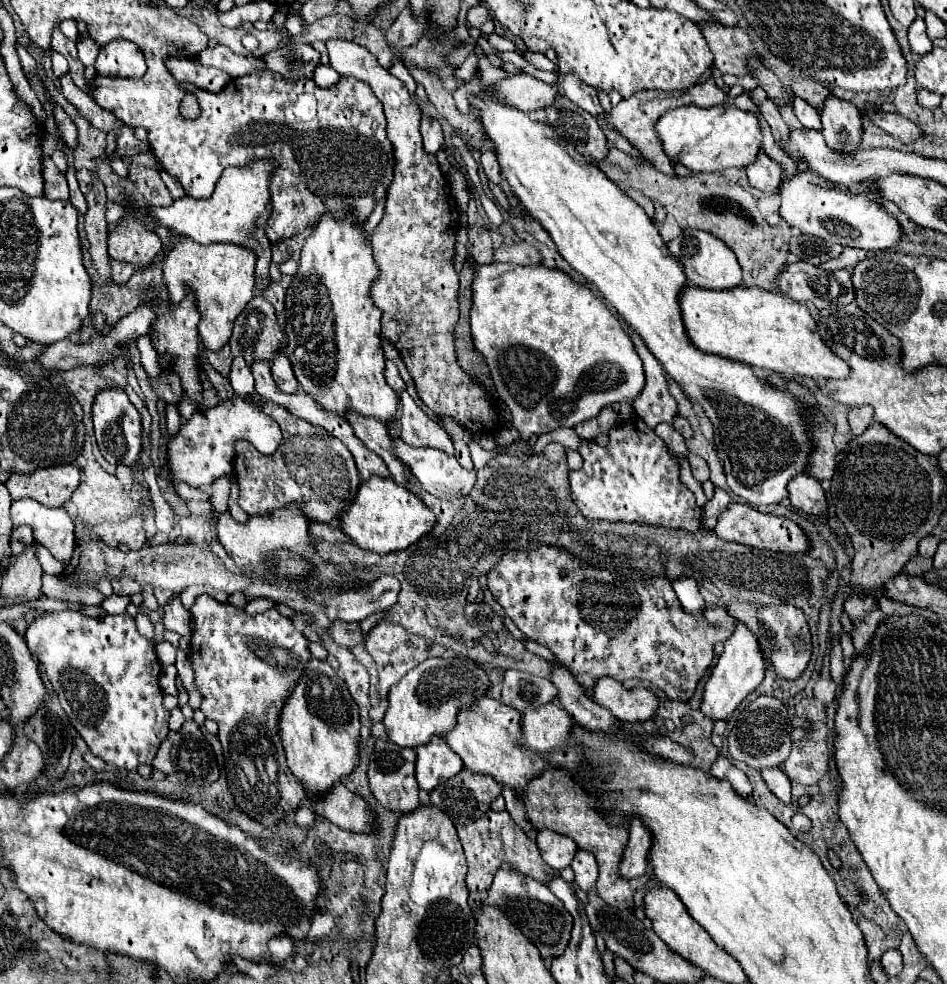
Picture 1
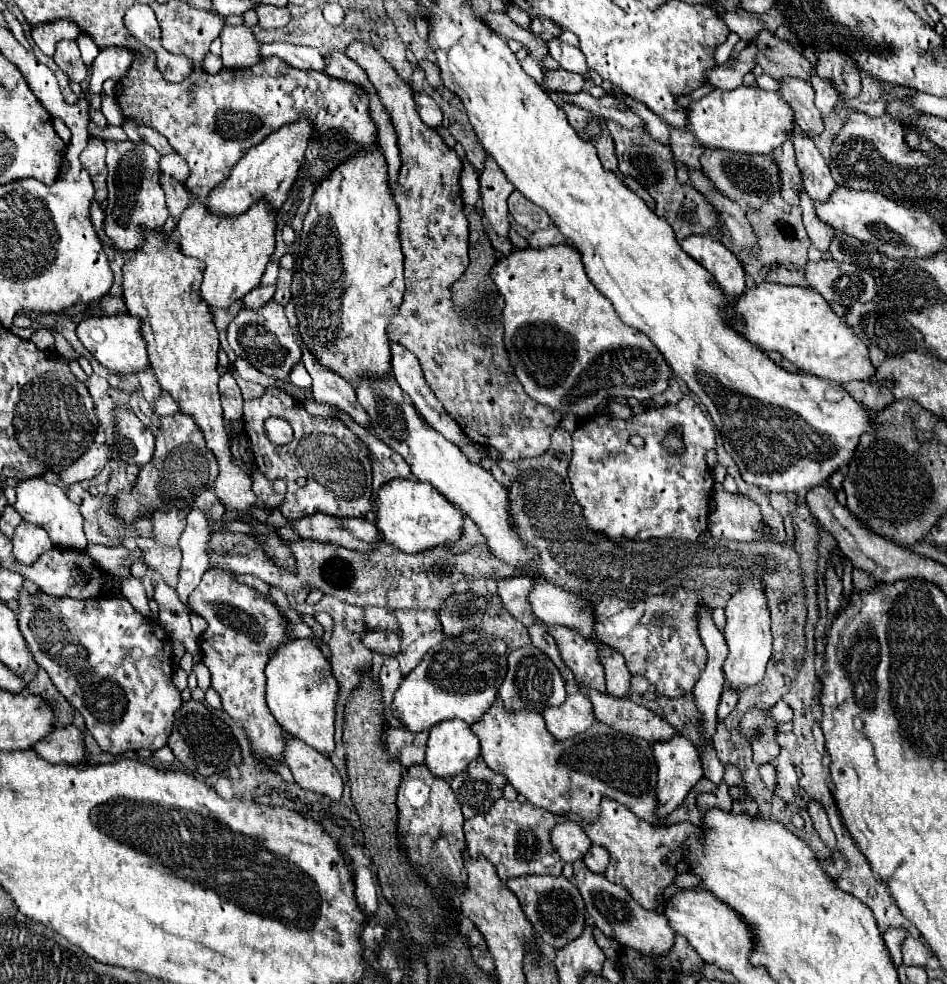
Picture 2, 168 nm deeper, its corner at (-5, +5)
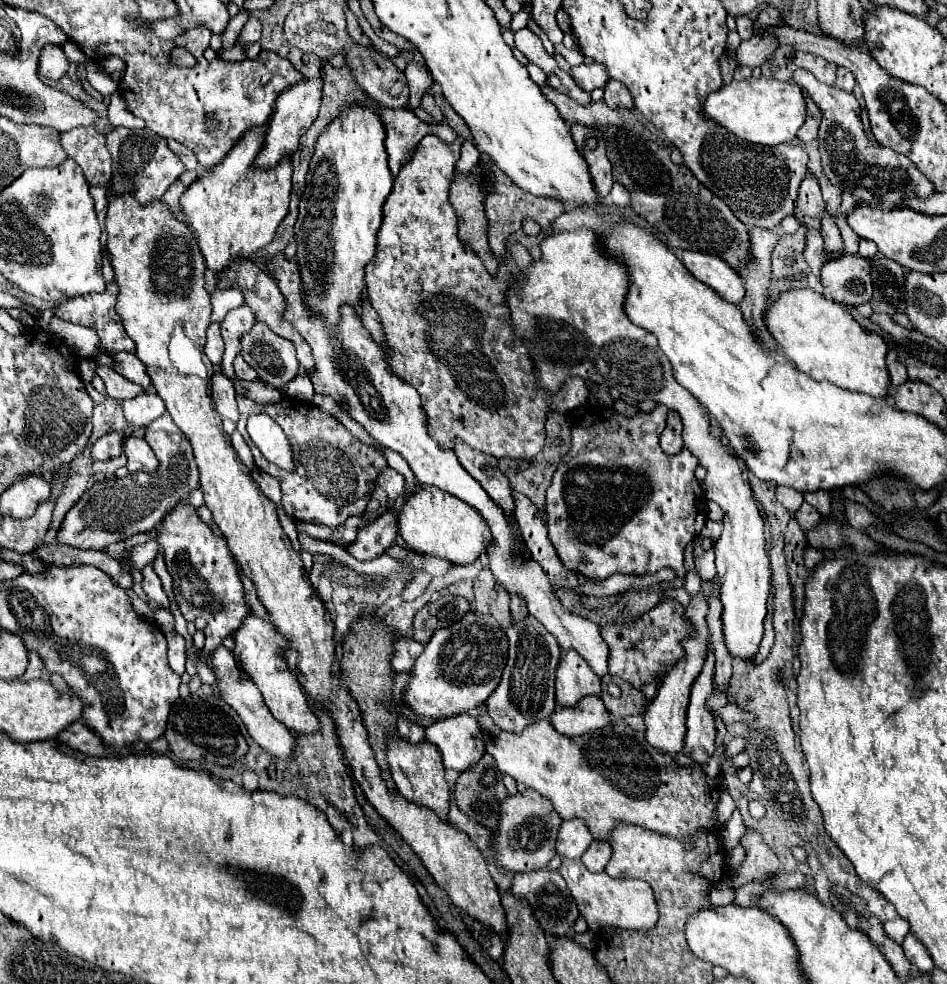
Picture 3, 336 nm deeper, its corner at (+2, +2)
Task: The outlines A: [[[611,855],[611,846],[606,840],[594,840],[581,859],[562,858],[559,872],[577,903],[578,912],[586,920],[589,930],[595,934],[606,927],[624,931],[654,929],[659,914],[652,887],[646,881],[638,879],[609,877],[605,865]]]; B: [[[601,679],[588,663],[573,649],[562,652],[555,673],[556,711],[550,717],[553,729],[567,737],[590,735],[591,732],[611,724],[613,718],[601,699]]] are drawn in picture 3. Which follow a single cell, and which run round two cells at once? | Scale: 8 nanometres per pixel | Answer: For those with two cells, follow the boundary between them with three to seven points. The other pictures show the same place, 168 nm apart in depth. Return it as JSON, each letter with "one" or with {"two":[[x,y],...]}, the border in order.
{"A":{"two":[[581,859],[585,868],[592,871],[604,871]]},"B":{"two":[[600,696],[584,696],[572,706],[557,704]]}}

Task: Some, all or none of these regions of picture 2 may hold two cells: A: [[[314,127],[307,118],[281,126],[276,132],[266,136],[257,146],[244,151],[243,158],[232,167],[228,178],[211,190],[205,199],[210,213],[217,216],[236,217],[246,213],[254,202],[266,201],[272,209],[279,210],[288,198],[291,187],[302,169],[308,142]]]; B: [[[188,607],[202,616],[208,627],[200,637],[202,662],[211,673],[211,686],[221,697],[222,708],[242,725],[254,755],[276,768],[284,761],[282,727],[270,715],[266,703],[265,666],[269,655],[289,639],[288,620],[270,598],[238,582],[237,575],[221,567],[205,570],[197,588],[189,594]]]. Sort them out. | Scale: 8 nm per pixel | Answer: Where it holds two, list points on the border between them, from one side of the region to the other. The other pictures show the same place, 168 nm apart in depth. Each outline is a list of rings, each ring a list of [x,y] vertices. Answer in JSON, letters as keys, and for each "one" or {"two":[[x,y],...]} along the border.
{"A":"one","B":"one"}

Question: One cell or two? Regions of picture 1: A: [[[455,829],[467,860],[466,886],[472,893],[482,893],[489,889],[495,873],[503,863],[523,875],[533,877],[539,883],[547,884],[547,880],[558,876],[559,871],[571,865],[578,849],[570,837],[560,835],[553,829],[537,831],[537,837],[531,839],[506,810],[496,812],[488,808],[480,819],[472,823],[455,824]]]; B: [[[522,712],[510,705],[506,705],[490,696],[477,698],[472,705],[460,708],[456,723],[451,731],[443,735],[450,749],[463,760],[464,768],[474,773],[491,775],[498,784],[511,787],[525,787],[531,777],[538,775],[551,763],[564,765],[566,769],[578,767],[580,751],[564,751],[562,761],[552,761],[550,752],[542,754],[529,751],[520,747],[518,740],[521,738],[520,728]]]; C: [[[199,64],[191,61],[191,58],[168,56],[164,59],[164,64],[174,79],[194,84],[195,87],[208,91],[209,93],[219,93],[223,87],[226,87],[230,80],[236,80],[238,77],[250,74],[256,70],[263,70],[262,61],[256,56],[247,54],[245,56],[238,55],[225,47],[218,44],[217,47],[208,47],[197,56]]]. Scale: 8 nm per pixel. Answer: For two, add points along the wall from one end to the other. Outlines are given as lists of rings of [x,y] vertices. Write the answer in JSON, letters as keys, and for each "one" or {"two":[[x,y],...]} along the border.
{"A":{"two":[[535,839],[541,858],[558,872]]},"B":"one","C":{"two":[[199,64],[217,67],[223,70],[231,79]]}}

